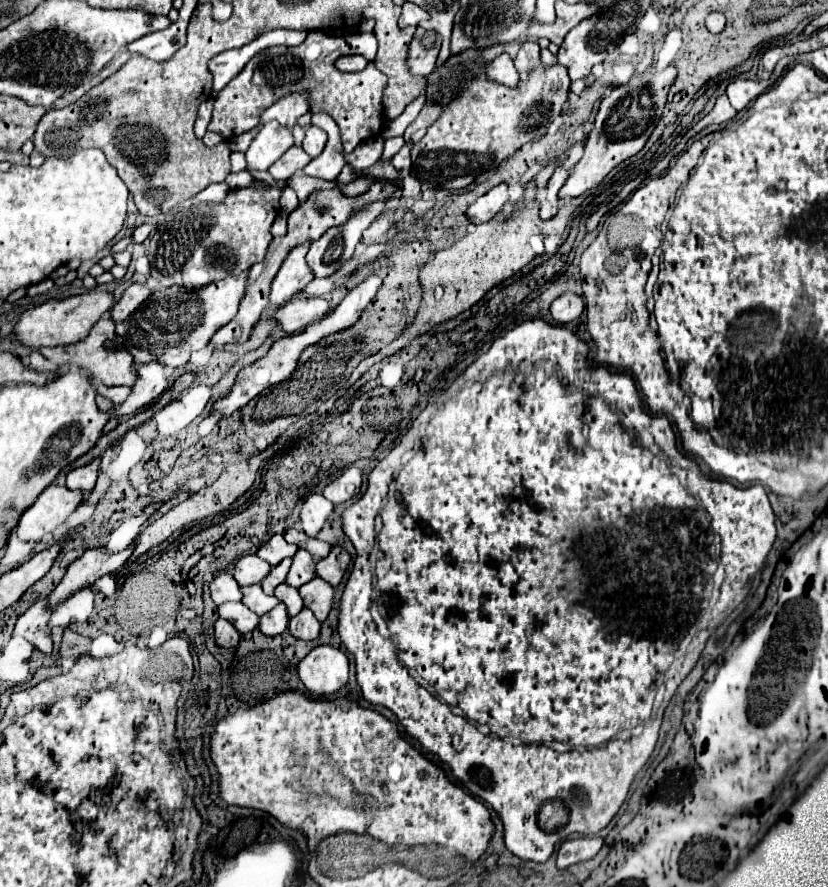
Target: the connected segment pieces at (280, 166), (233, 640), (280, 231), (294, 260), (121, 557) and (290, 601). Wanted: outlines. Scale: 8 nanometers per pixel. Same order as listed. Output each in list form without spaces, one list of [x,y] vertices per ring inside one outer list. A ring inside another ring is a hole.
[[[293,146],[293,148],[289,148],[289,150],[269,168],[269,174],[271,174],[275,180],[287,180],[287,178],[291,178],[297,170],[303,170],[309,162],[311,162],[311,158],[307,156],[307,152],[305,152],[301,146]]]
[[[219,618],[215,622],[215,642],[223,648],[233,648],[239,644],[239,638],[241,634],[235,630],[233,624],[229,624],[229,620],[223,620]]]
[[[284,212],[278,214],[277,218],[275,219],[270,228],[270,232],[273,235],[273,237],[283,236],[286,234],[287,219],[288,219],[288,214],[285,214]]]
[[[309,244],[293,248],[289,256],[285,258],[285,262],[281,264],[281,270],[277,272],[271,286],[271,294],[269,294],[269,304],[273,308],[279,308],[285,302],[289,302],[313,280],[313,272],[309,270],[305,262],[307,250],[309,250]]]
[[[131,546],[117,552],[117,554],[107,554],[101,548],[87,550],[81,558],[77,558],[69,568],[65,578],[57,584],[57,588],[47,596],[47,606],[53,610],[57,604],[79,592],[81,588],[93,586],[101,576],[111,574],[123,566],[123,562],[131,556]]]
[[[279,584],[275,588],[275,596],[287,604],[287,610],[289,610],[289,616],[297,616],[301,610],[303,610],[303,602],[301,602],[301,596],[299,596],[299,590],[297,588],[291,588],[287,584]]]

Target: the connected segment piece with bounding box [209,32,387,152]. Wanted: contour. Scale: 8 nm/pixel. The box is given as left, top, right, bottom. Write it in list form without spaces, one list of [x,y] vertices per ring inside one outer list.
[[[311,32],[311,36],[315,36],[315,40],[321,44],[321,56],[317,60],[305,58],[305,48],[309,42],[303,42],[295,48],[273,46],[253,56],[247,66],[217,94],[209,130],[221,132],[229,140],[229,136],[239,136],[255,128],[259,124],[261,112],[279,98],[295,92],[305,92],[309,94],[311,112],[327,112],[339,124],[345,152],[353,152],[353,148],[357,148],[363,140],[379,136],[385,128],[381,102],[383,90],[387,88],[385,74],[381,74],[381,70],[377,70],[373,64],[357,74],[347,74],[335,68],[335,60],[347,54],[361,54],[373,62],[373,56],[377,52],[375,34],[369,32],[353,36],[327,36],[323,32]]]

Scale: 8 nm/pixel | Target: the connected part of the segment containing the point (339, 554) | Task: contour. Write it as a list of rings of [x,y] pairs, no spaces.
[[[333,546],[333,550],[329,552],[327,558],[323,558],[321,562],[317,562],[317,576],[327,580],[333,586],[339,586],[339,582],[343,580],[343,574],[347,570],[351,562],[351,556],[347,550]]]

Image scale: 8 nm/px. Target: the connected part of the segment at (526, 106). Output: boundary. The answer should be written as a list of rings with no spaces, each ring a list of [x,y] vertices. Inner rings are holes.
[[[555,64],[551,68],[535,68],[515,88],[475,78],[427,130],[425,138],[411,150],[411,176],[419,180],[421,190],[441,188],[459,192],[479,174],[495,170],[525,142],[545,134],[549,124],[561,114],[561,106],[569,94],[567,68]]]

